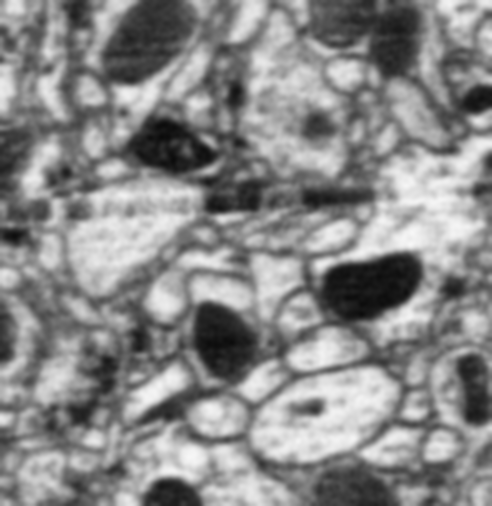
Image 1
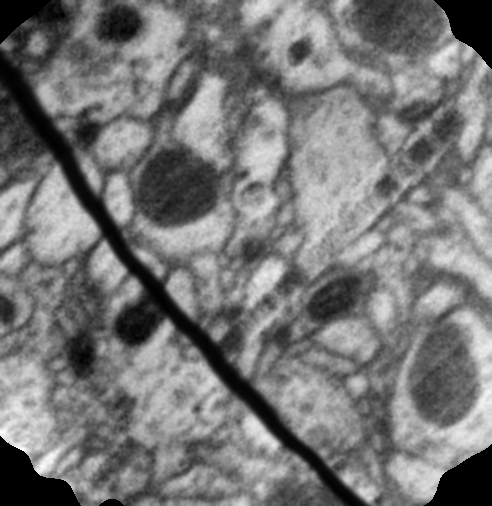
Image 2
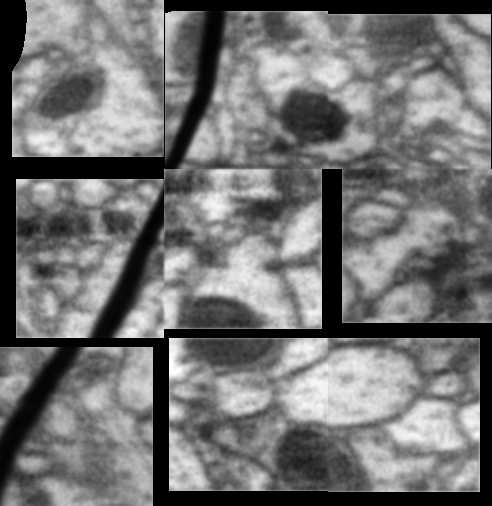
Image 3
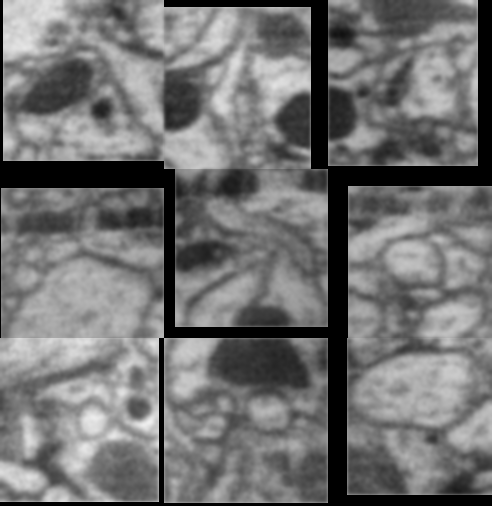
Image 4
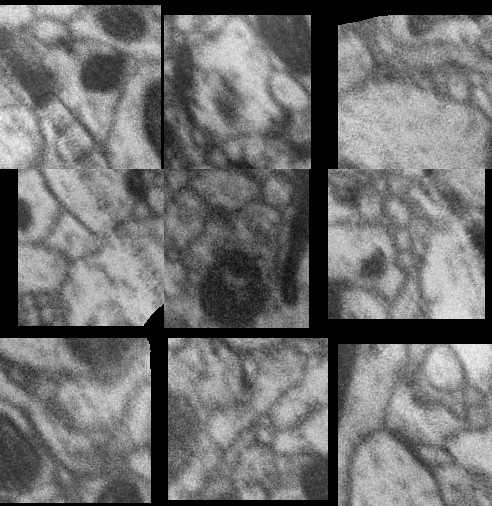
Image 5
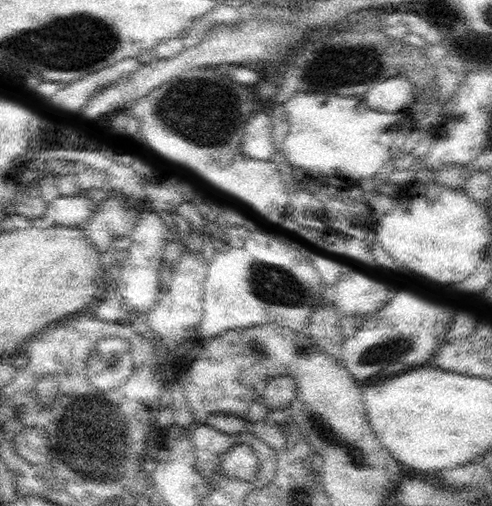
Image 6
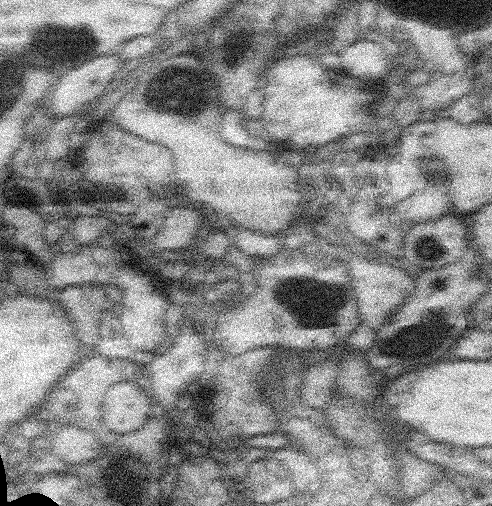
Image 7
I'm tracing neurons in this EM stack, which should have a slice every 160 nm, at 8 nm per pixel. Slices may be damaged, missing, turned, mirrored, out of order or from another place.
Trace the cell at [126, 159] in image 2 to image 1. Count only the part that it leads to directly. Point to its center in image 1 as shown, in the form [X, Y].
[222, 416]

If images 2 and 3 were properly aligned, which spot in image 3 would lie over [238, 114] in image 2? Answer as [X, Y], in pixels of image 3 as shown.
[107, 360]

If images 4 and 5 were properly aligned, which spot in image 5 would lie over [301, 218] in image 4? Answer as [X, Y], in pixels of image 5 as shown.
[447, 259]

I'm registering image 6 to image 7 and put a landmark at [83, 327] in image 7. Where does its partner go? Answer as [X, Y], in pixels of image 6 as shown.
[83, 273]

